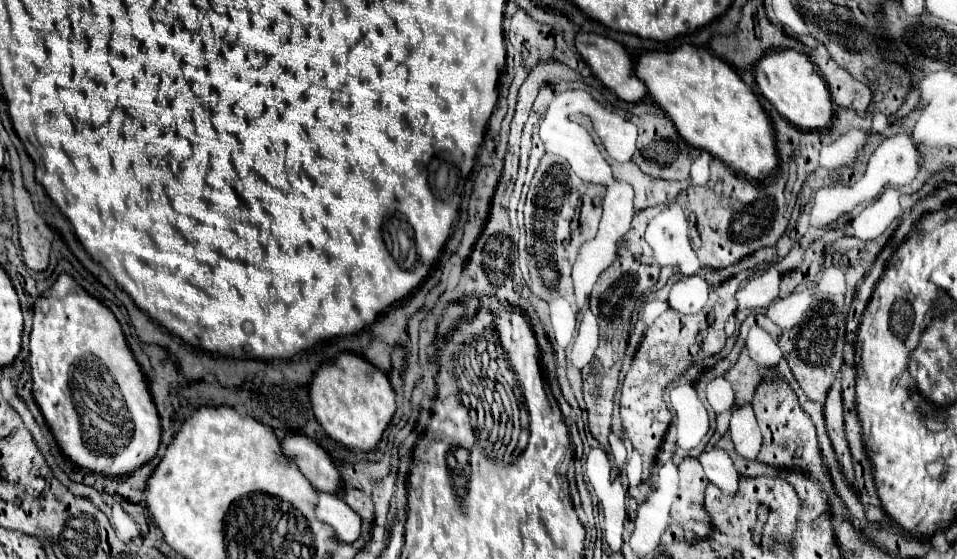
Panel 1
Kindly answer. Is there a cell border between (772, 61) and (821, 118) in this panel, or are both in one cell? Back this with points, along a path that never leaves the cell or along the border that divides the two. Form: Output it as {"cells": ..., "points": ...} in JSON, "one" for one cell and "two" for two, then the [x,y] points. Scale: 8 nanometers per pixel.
{"cells":"one","points":[[816,110]]}

